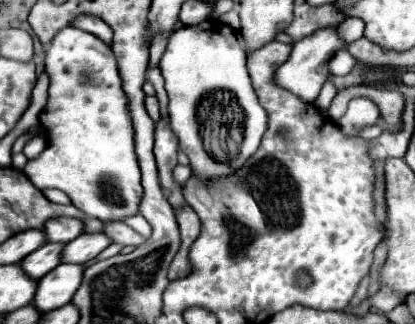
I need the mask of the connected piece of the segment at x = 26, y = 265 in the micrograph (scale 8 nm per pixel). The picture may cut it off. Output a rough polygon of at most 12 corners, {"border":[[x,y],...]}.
{"border":[[45,244],[19,264],[39,280],[61,262],[65,244]]}

